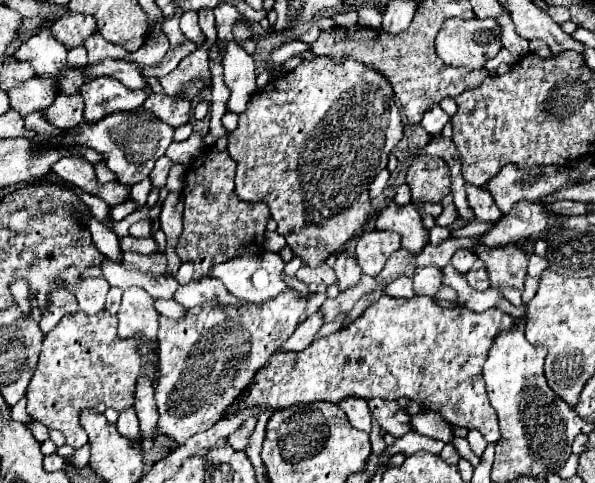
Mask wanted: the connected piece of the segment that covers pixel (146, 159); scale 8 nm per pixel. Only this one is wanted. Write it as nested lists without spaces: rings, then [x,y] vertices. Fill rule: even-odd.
[[[136,108],[136,112],[114,112],[112,116],[104,116],[100,124],[92,124],[92,128],[76,128],[76,132],[70,132],[66,136],[34,136],[36,144],[84,144],[96,152],[100,152],[106,158],[106,166],[116,174],[116,178],[132,188],[136,182],[142,182],[148,178],[148,172],[154,168],[154,162],[164,156],[168,144],[172,142],[174,128],[168,128],[168,124],[160,124],[150,112],[144,112],[144,108]]]

